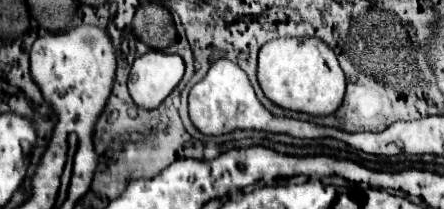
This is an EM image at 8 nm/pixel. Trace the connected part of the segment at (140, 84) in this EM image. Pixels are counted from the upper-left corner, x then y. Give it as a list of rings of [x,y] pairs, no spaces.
[[[149,50],[135,58],[129,74],[129,94],[141,108],[157,108],[181,82],[185,72],[179,54]]]

